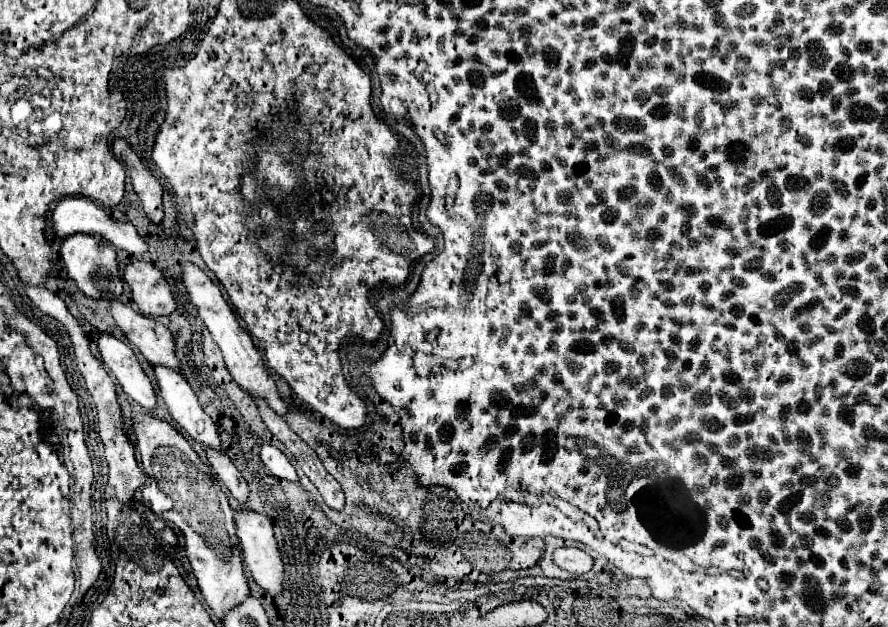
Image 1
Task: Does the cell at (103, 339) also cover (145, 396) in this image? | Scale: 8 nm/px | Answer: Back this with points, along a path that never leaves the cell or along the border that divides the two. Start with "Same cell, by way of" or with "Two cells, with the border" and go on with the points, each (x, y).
Same cell, by way of (130, 381)

